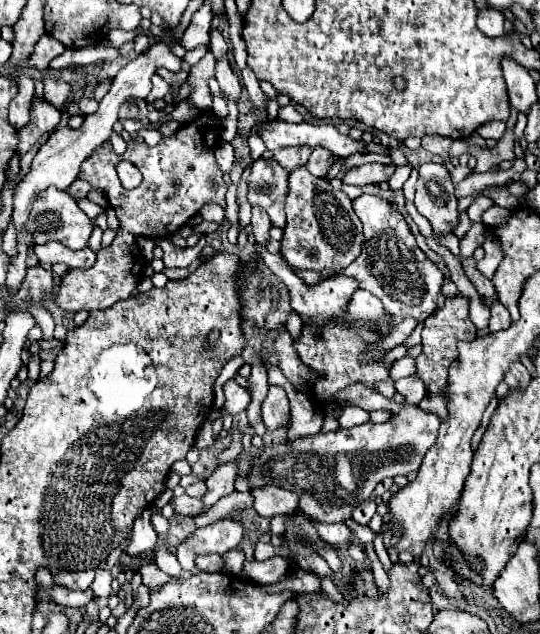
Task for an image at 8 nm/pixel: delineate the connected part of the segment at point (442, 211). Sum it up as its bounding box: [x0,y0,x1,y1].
[414,164,458,236]

